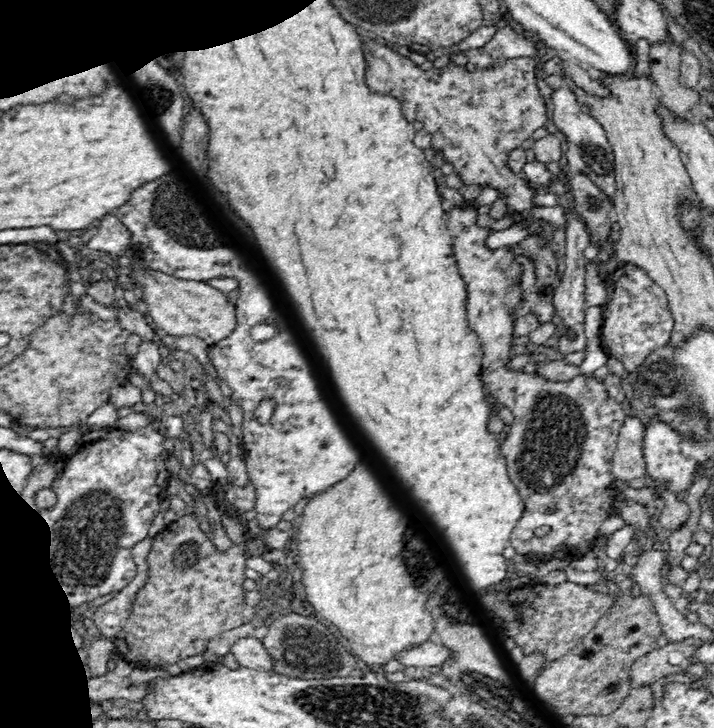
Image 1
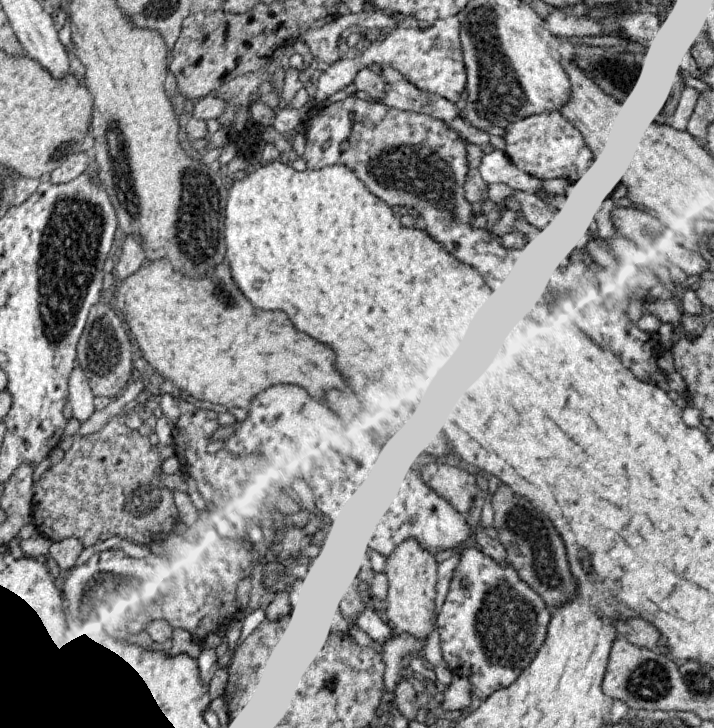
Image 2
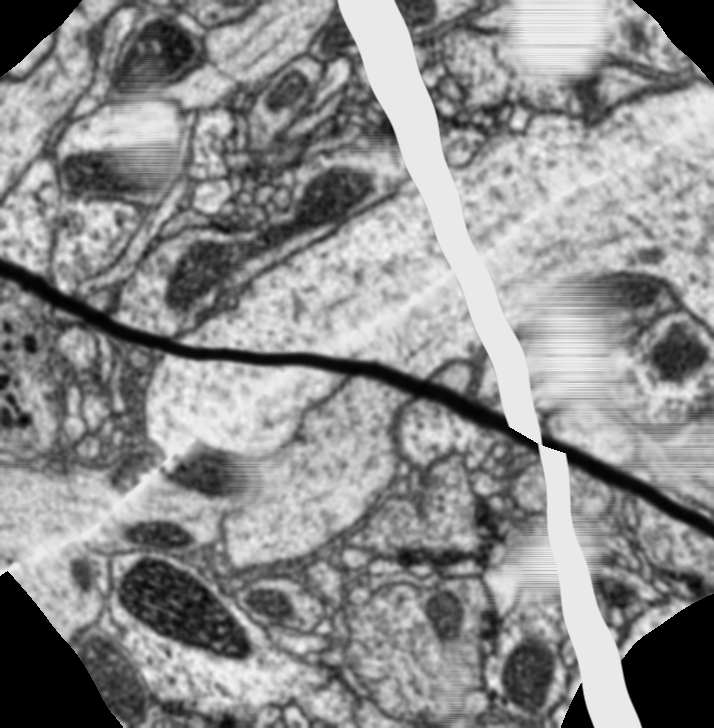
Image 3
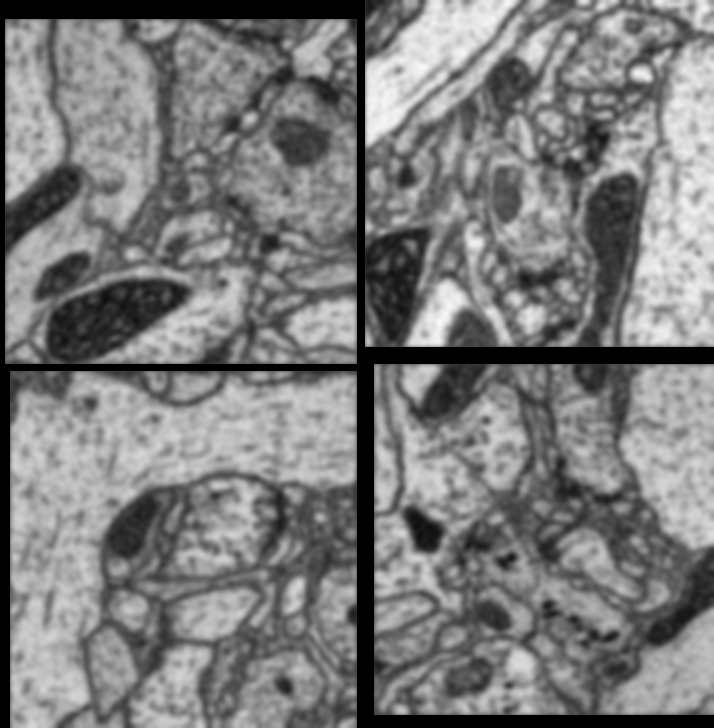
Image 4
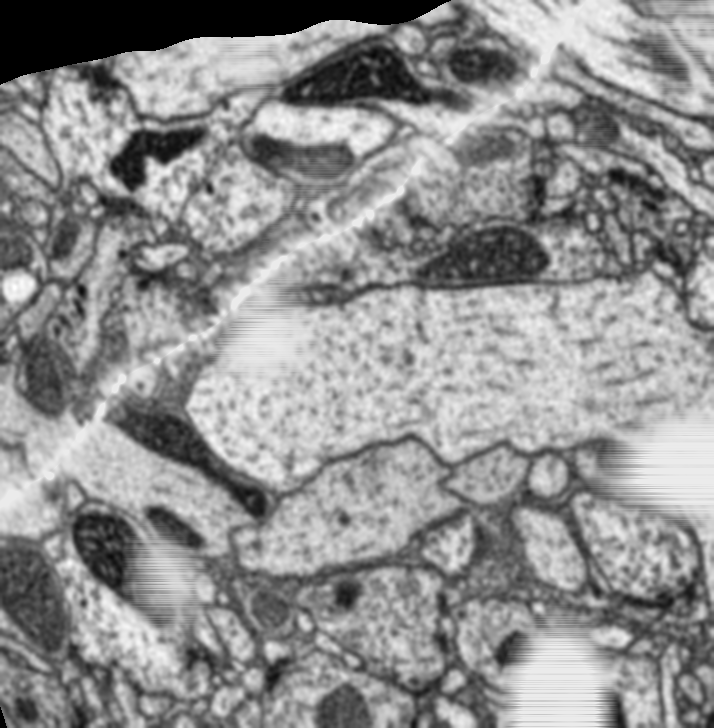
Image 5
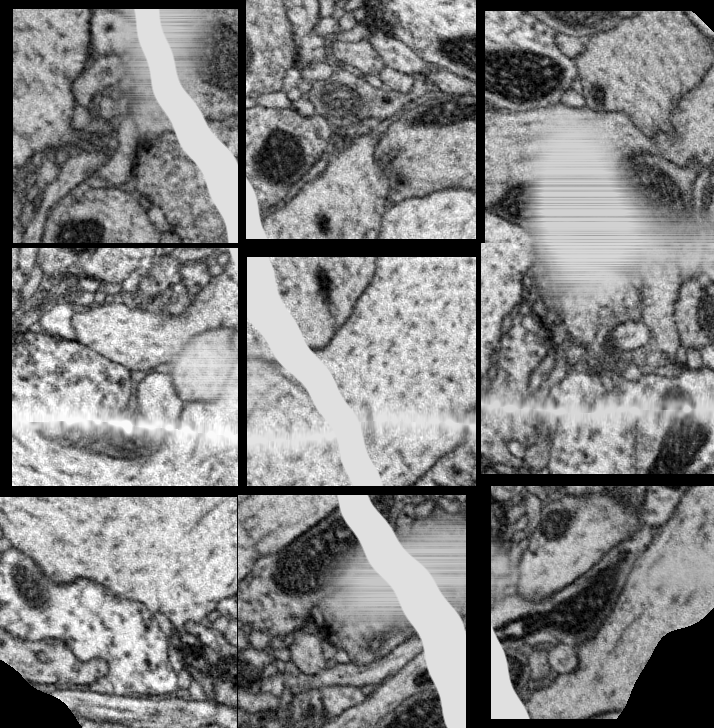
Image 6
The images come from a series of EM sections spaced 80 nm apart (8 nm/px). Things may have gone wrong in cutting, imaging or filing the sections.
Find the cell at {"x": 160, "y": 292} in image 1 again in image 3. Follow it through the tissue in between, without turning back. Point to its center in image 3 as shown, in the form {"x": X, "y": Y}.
{"x": 578, "y": 431}

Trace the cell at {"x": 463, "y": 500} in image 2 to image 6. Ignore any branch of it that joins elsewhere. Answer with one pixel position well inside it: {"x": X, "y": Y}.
{"x": 159, "y": 403}

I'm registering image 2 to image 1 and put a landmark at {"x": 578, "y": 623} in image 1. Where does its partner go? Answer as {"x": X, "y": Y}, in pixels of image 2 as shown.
{"x": 247, "y": 84}

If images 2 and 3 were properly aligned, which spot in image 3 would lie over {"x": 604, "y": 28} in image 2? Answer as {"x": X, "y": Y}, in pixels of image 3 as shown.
{"x": 112, "y": 56}

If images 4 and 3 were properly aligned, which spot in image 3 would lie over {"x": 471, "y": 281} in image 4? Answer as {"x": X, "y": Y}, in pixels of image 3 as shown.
{"x": 198, "y": 121}

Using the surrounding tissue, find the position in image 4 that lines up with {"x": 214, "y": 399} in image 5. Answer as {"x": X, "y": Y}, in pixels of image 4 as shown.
{"x": 684, "y": 523}

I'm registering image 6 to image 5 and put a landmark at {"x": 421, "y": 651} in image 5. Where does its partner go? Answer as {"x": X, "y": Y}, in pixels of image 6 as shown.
{"x": 165, "y": 178}

